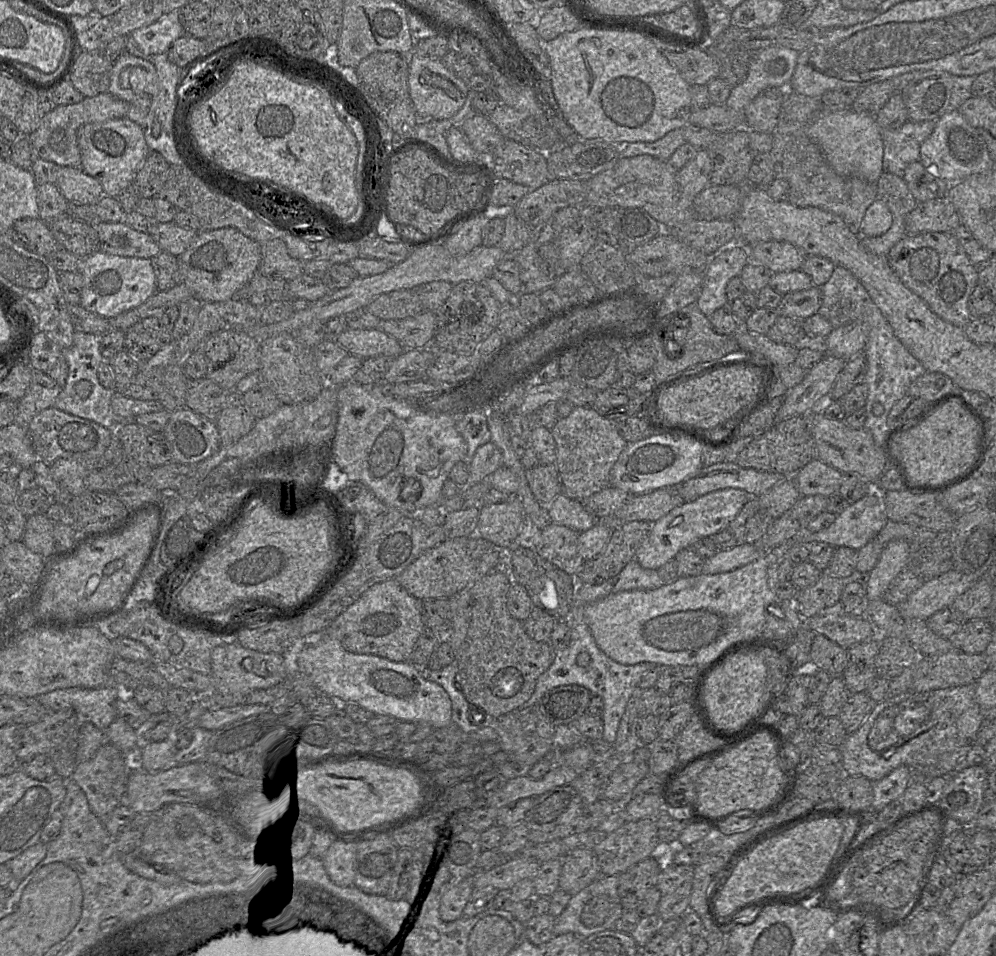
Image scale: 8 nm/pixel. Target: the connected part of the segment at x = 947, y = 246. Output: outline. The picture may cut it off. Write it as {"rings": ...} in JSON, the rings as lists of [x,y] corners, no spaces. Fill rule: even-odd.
{"rings":[[[925,232],[917,235],[905,235],[891,248],[887,259],[901,282],[924,300],[941,319],[962,329],[971,321],[968,301],[974,288],[978,285],[978,270],[953,233]]]}

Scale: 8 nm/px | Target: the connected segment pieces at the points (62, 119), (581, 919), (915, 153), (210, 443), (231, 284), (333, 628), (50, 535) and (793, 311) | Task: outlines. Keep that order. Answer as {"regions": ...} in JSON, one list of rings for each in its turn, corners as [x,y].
{"regions":[[[[109,92],[88,96],[75,104],[57,105],[42,116],[37,128],[27,137],[39,158],[55,162],[59,166],[81,167],[79,129],[85,124],[127,116],[128,111],[129,103]]],[[[600,874],[591,884],[572,895],[563,912],[554,919],[554,935],[572,933],[580,938],[613,929],[624,911],[618,894],[618,876]]],[[[933,120],[907,121],[894,130],[882,130],[883,171],[903,178],[907,166],[920,159],[920,147],[935,127]]],[[[187,407],[170,411],[162,434],[170,444],[172,460],[186,465],[196,465],[220,448],[215,421]]],[[[224,227],[199,231],[178,258],[179,282],[202,302],[223,303],[233,297],[257,272],[261,261],[261,244],[236,228]]],[[[392,578],[370,586],[323,631],[343,649],[394,662],[410,662],[410,655],[424,629],[422,601],[411,596]]],[[[40,513],[27,517],[23,543],[43,558],[54,550],[55,523]]],[[[812,286],[806,290],[789,292],[783,295],[778,312],[779,315],[806,319],[818,313],[821,302],[822,295],[820,287]]]]}

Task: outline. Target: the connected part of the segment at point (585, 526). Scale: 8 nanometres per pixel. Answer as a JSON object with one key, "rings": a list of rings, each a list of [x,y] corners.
{"rings":[[[559,494],[547,505],[551,522],[566,526],[577,532],[584,532],[592,528],[597,519],[583,506],[582,502]]]}

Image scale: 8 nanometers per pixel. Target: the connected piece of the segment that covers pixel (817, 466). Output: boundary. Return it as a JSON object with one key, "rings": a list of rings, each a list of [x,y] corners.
{"rings":[[[815,458],[793,475],[793,482],[801,497],[829,497],[838,493],[843,476],[839,470]]]}

